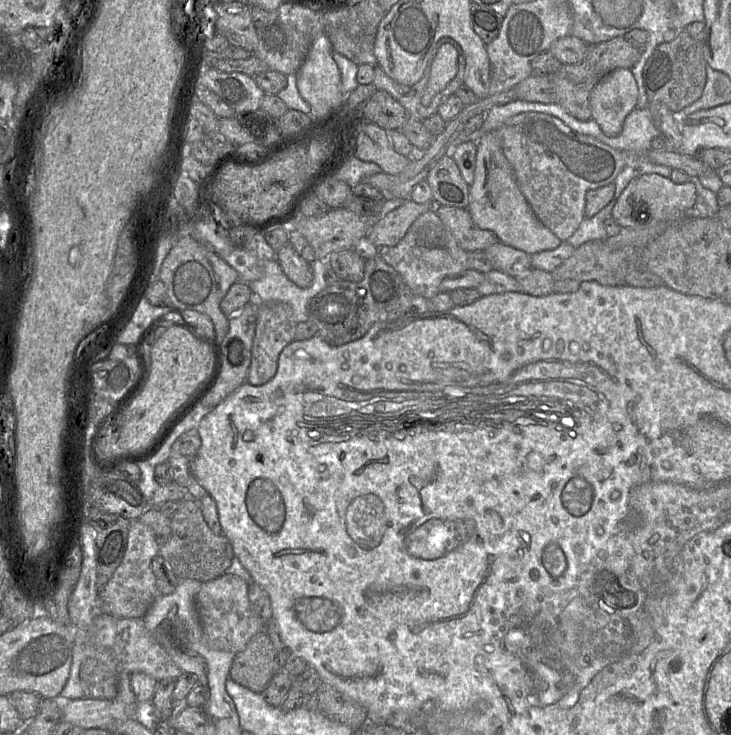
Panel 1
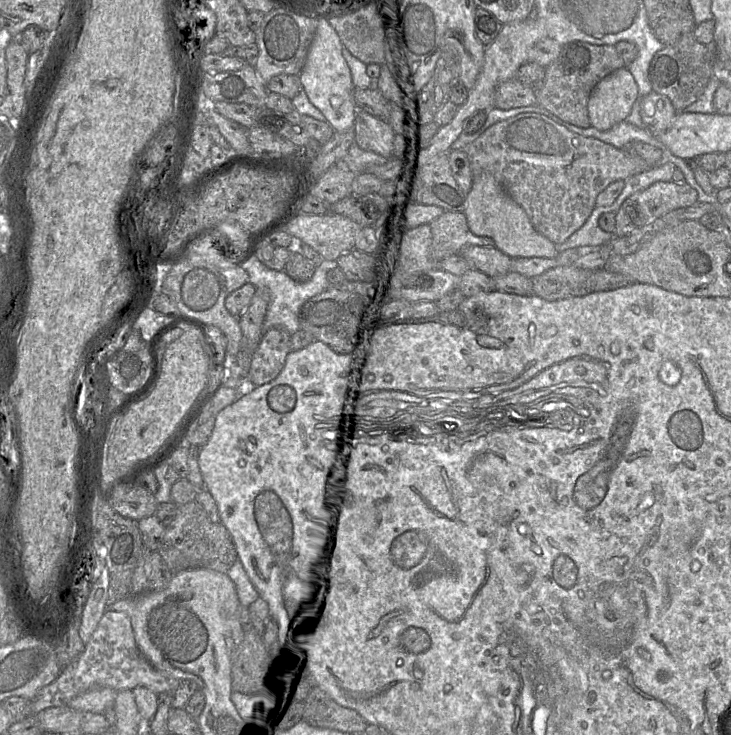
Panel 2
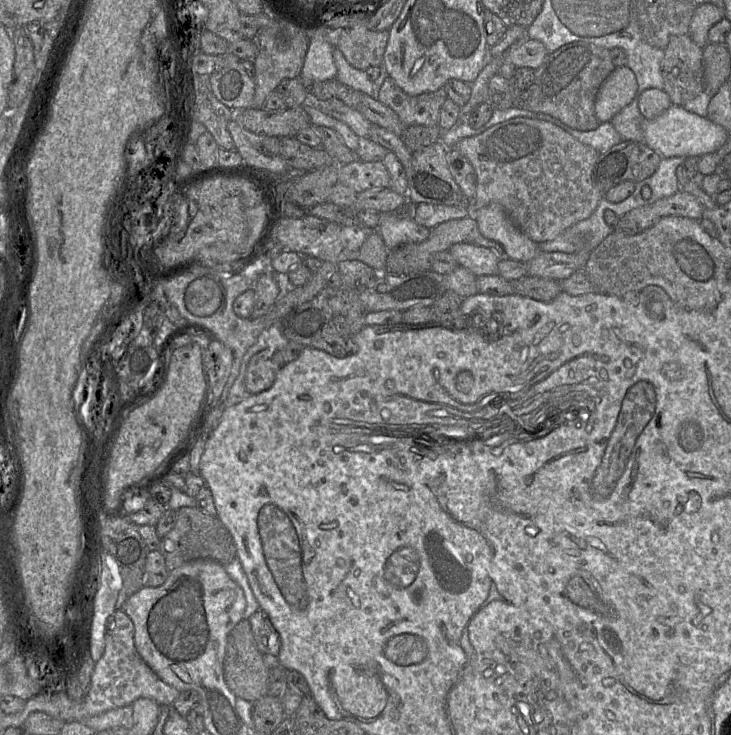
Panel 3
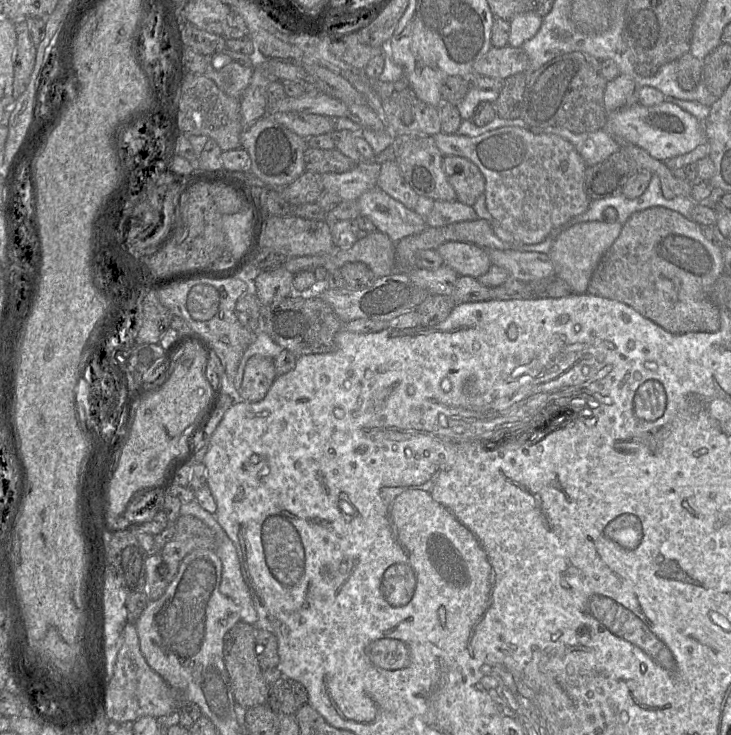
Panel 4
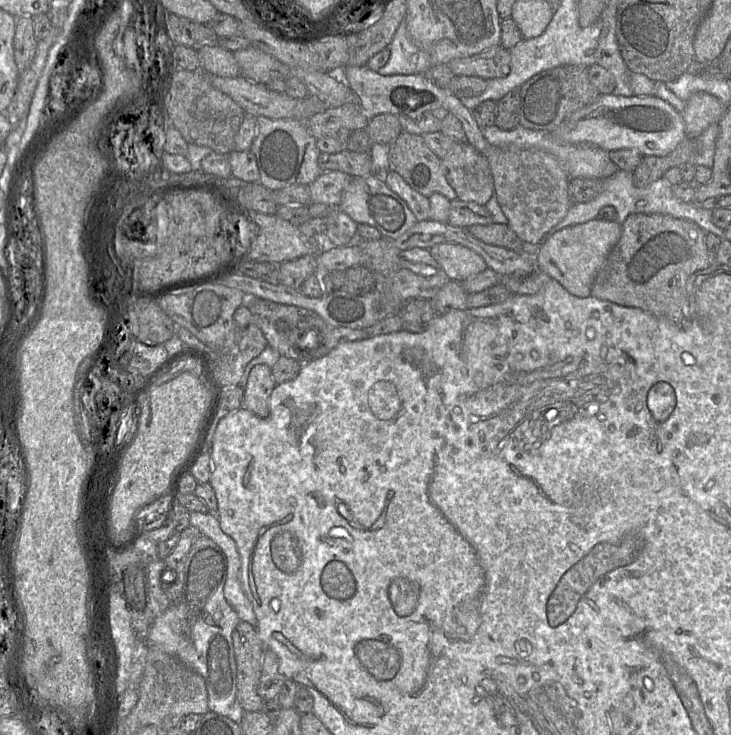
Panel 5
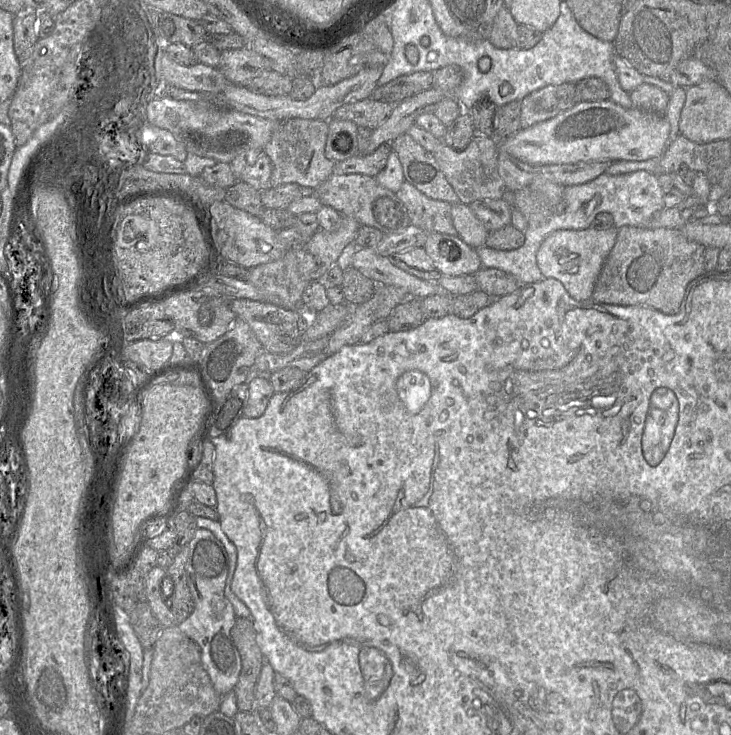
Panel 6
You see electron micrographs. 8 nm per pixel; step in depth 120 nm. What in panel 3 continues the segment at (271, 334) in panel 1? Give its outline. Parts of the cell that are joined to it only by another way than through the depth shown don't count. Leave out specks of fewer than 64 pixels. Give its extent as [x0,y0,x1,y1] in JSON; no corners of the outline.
[245,349,282,394]

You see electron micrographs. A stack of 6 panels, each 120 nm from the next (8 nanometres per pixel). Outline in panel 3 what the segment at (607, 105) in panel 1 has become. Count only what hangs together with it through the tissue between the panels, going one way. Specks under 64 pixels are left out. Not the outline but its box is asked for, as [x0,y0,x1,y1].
[595,66,638,123]

